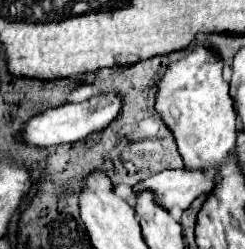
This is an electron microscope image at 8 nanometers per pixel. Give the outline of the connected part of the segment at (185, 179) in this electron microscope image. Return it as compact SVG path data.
M188 167L170 169L136 185L134 193L142 189L152 189L158 195L158 203L162 203L166 209L184 211L196 197L208 195L216 187L216 173L216 167L204 171Z

